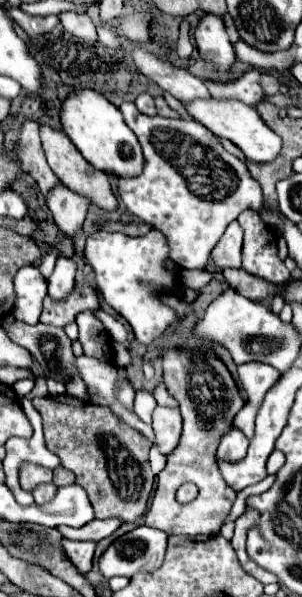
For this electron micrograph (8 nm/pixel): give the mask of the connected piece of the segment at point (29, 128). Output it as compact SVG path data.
M26 121L22 125L22 133L20 133L16 151L22 161L24 171L28 171L36 179L42 195L46 197L60 183L60 179L52 173L52 169L44 157L44 149L40 145L40 125L36 121Z

